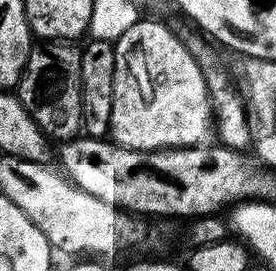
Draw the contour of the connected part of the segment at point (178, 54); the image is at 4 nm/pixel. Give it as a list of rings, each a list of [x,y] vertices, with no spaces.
[[[139,17],[129,29],[122,33],[119,39],[114,41],[115,45],[115,72],[113,73],[113,117],[111,118],[110,138],[122,147],[130,150],[155,151],[159,148],[184,148],[198,147],[208,142],[207,134],[213,131],[213,112],[211,110],[211,92],[207,90],[207,76],[204,68],[199,68],[197,60],[191,56],[191,51],[166,27],[155,19]]]

